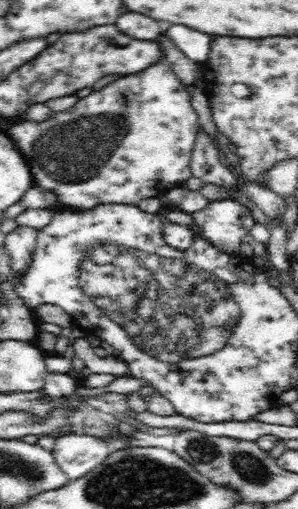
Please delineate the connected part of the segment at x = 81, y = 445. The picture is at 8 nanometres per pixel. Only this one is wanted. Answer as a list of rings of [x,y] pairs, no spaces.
[[[67,434],[56,438],[53,456],[69,480],[84,477],[110,455],[106,439]]]

